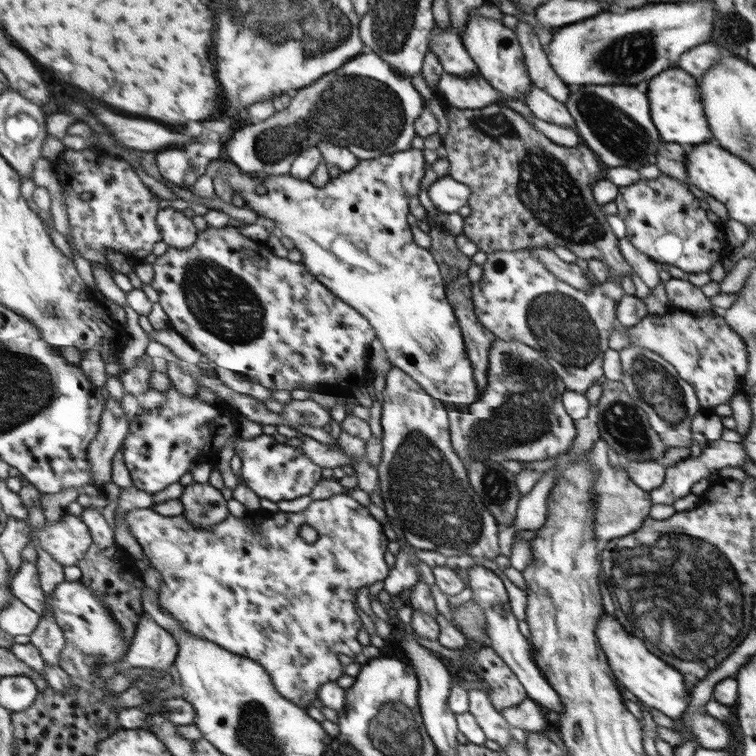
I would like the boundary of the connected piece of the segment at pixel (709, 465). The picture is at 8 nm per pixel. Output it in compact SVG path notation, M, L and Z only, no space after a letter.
M720 439L708 448L703 449L703 453L698 458L690 458L686 456L675 465L670 465L665 468L665 480L659 488L651 490L649 495L652 499L652 504L672 505L678 498L691 493L692 486L704 478L709 479L712 472L719 472L721 468L732 466L732 468L743 468L743 464L751 463L751 458L744 450L742 443L728 442Z

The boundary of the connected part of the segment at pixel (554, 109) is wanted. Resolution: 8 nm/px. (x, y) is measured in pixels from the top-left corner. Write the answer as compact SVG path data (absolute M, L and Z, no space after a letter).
M533 85L531 90L525 94L525 100L522 101L530 108L536 118L558 126L567 126L577 131L574 117L566 105L552 98L545 90L540 90Z

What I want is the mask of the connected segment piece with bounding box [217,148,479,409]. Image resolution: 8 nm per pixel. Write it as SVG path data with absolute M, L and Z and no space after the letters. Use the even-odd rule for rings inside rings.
M410 148L370 160L359 160L352 170L331 178L324 187L317 187L308 179L294 178L290 174L267 177L248 174L224 156L218 158L217 162L220 164L218 176L230 185L234 193L244 197L245 206L256 215L274 221L276 228L292 240L296 250L300 251L308 271L328 290L355 307L376 328L376 335L392 366L407 371L425 391L455 408L467 409L478 400L472 363L468 360L455 312L448 302L442 274L428 249L414 244L410 224L406 220L408 196L420 192L420 182L424 178L422 150ZM248 181L251 189L243 187L243 183ZM258 186L266 188L263 196L256 193Z

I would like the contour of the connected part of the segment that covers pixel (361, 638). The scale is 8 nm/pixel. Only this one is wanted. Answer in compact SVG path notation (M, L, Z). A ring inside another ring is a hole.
M348 491L344 494L334 494L334 496L324 500L313 500L306 510L297 513L287 513L280 510L271 513L258 510L247 512L242 517L229 514L221 523L205 529L197 527L187 516L164 516L153 507L139 508L134 512L123 514L123 516L115 513L115 518L116 526L120 523L126 523L132 527L133 533L145 548L148 563L161 573L164 578L164 583L160 588L161 605L173 613L179 620L181 628L185 628L187 632L198 638L215 642L218 646L222 646L234 654L240 654L261 663L268 675L271 676L276 691L280 692L284 699L295 703L298 707L307 710L308 707L312 706L312 701L316 700L316 694L318 694L320 687L330 682L336 683L336 680L348 675L348 658L355 657L366 648L368 635L364 628L364 610L360 610L360 594L364 594L364 590L368 590L369 586L376 586L376 582L385 582L391 574L392 566L388 566L388 550L392 550L392 542L388 540L388 530L384 530L385 524L378 522L370 514L368 506L364 506L364 502L360 502L360 498L356 498L356 494ZM304 524L308 524L316 530L318 538L315 542L308 543L300 537L300 528Z

